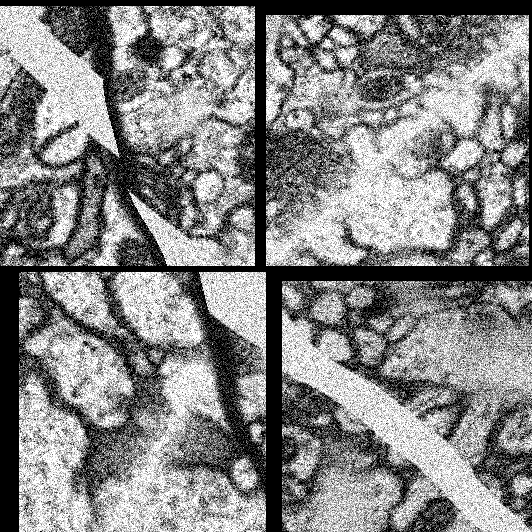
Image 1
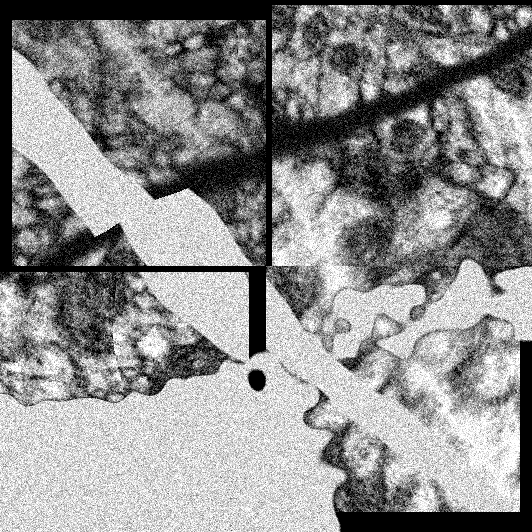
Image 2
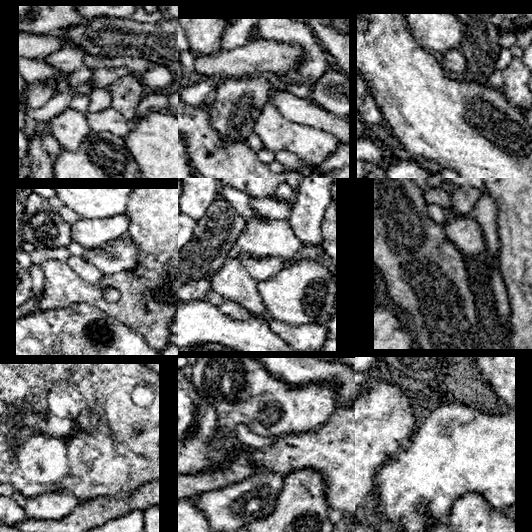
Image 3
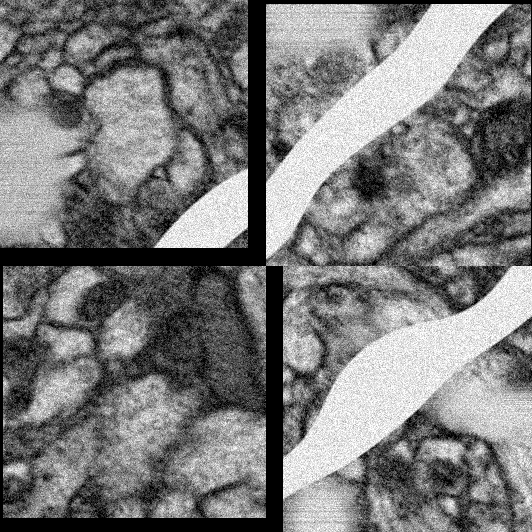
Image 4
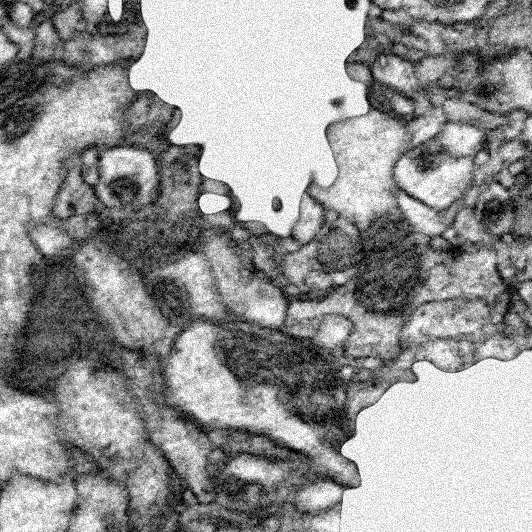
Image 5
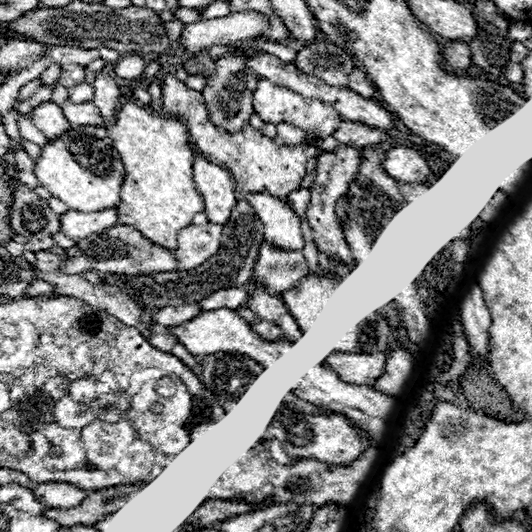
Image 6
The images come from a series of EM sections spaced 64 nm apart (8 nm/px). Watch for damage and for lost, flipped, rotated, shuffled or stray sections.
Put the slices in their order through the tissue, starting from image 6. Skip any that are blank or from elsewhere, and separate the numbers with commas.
6, 3, 4, 1, 5, 2

